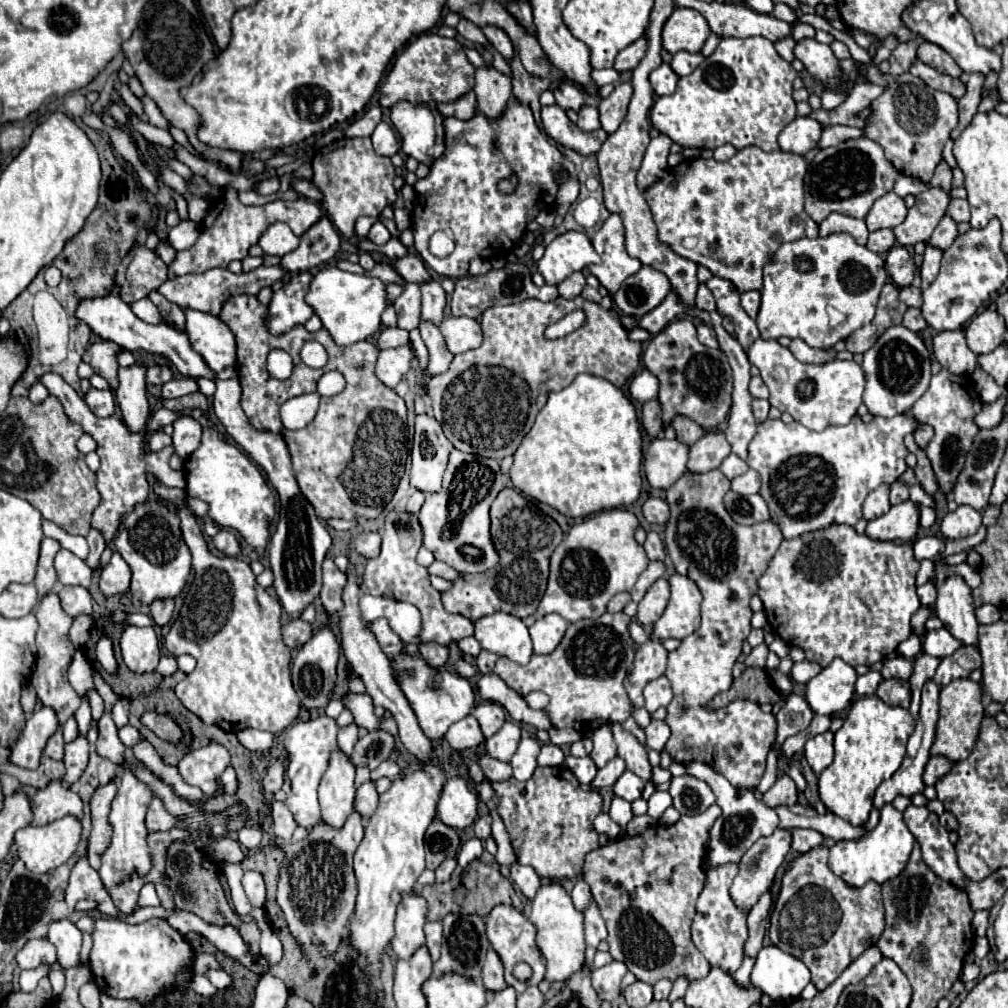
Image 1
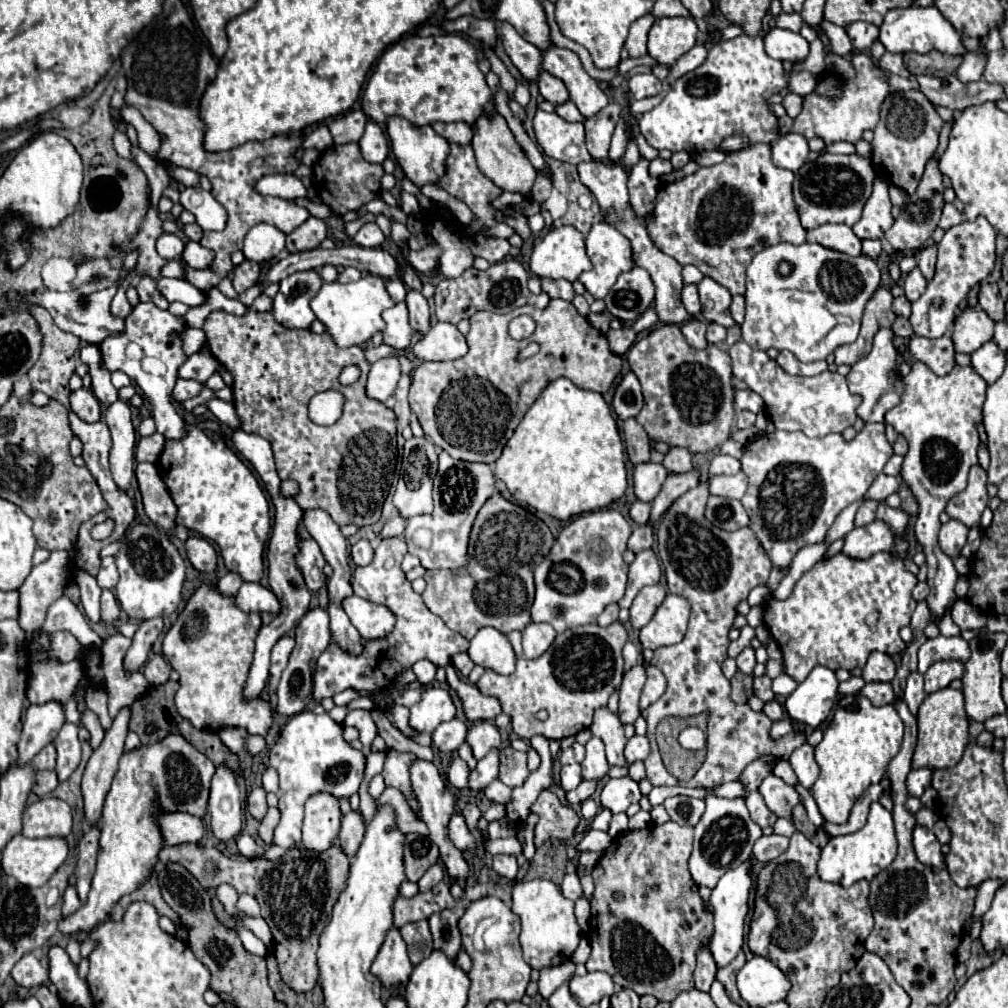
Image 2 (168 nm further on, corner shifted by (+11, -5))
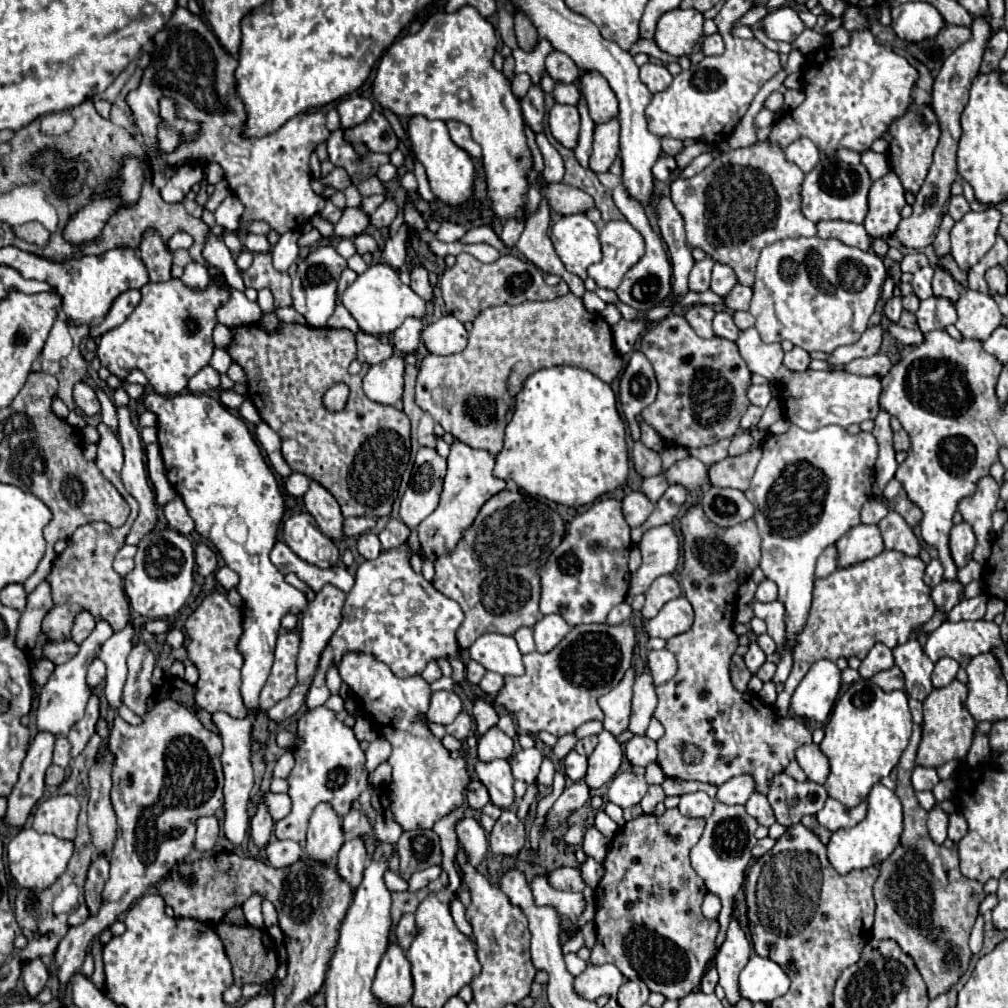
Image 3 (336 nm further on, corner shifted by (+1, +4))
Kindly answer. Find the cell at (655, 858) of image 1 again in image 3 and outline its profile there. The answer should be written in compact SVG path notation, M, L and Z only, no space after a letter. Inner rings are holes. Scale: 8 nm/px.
M672 808L662 816L642 814L616 832L604 860L604 878L596 888L596 946L590 954L592 964L614 964L628 980L640 978L650 992L660 992L668 1000L680 1000L700 984L706 962L716 954L714 940L718 934L718 922L704 918L700 912L706 886L690 866L688 858L688 852L700 840L702 830L702 818L686 818L678 808Z

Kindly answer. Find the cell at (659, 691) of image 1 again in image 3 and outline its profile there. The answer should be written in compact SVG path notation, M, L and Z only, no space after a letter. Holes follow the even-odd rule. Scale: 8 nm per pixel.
M666 648L664 650L652 650L648 654L648 666L650 666L650 672L652 672L656 686L668 682L676 674L676 658Z

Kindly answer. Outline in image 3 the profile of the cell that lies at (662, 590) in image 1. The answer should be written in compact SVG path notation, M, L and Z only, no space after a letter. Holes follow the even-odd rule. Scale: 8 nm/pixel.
M672 576L656 578L652 582L652 586L646 590L646 604L642 608L642 616L644 618L654 618L666 602L678 598L680 594L682 594L682 588Z

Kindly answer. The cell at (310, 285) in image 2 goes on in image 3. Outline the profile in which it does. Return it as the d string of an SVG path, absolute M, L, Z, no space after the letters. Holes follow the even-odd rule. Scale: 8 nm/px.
M328 244L316 246L304 260L298 262L298 272L292 280L292 298L294 308L308 320L310 326L324 328L326 320L332 316L336 304L336 282L344 268L348 268L346 260Z

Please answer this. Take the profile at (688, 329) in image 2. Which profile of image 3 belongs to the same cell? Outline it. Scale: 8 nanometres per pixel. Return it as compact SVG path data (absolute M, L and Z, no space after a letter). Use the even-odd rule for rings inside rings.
M694 304L686 312L686 320L688 320L688 324L694 328L694 332L700 338L714 338L714 332L712 332L712 318L714 318L714 314L716 312L710 306Z

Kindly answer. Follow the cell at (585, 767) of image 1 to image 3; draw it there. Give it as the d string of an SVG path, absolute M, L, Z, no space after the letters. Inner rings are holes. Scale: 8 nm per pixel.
M576 750L568 752L566 758L562 760L562 764L564 764L564 774L566 774L570 780L578 782L578 780L582 780L582 778L586 776L588 760L586 760L586 756L580 756Z

